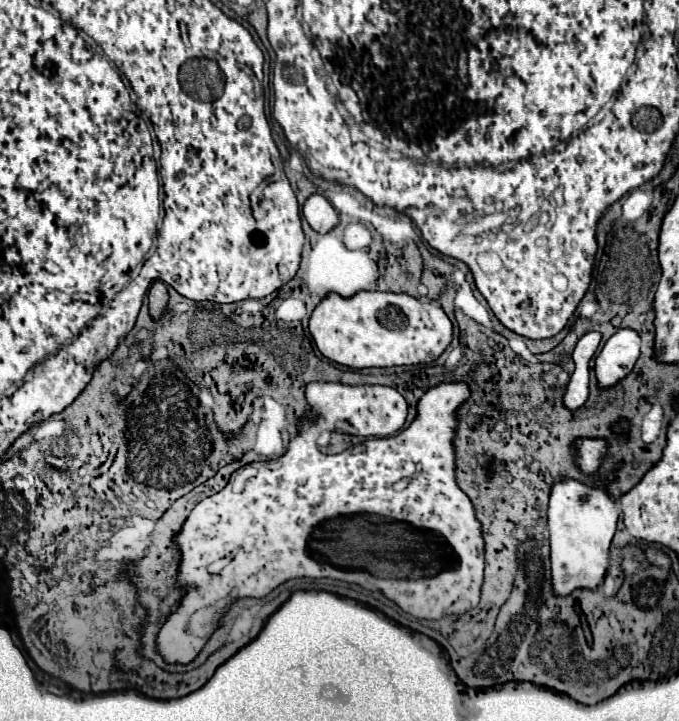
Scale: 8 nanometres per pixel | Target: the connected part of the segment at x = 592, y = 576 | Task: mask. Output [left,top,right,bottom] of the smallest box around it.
[549,479,619,595]

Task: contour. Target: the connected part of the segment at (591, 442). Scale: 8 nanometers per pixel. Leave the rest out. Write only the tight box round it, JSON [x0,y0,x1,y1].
[577,439,605,473]

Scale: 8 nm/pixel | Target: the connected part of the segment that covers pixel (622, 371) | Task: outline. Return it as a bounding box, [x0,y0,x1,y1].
[595,329,641,387]

